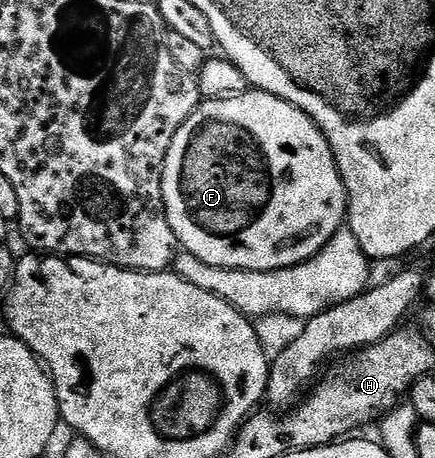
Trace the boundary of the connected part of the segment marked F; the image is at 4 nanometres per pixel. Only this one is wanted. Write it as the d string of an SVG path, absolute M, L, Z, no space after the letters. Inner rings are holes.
M250 88L244 94L235 94L229 98L201 101L190 120L178 128L164 161L164 211L170 220L170 228L176 233L177 243L198 260L227 270L281 270L310 260L341 230L348 217L348 193L338 172L334 152L314 120L294 104L264 90Z

